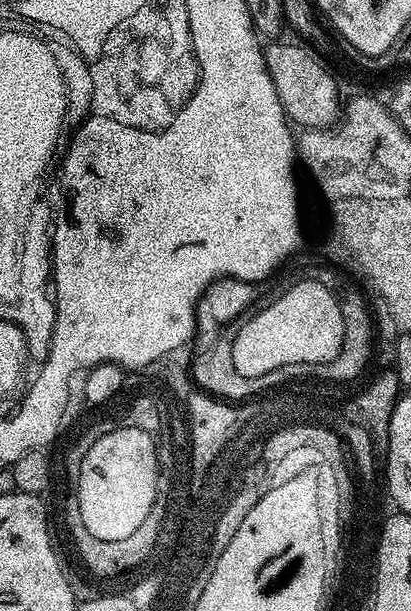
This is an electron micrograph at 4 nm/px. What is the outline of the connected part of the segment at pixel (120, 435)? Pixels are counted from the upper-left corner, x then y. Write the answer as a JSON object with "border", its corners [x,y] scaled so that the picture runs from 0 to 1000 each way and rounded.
{"border":[[[287,702],[226,722],[219,736],[200,751],[197,773],[182,781],[185,827],[204,830],[209,867],[229,874],[229,881],[282,882],[311,877],[341,851],[360,838],[360,825],[370,825],[375,804],[375,766],[384,759],[384,727],[365,709],[336,702]]]}

